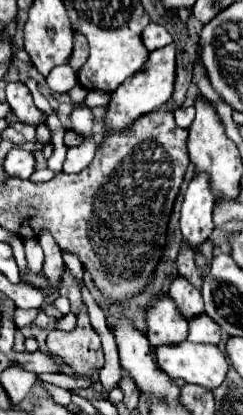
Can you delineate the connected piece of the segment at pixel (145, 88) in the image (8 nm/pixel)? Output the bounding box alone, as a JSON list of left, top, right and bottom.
[105,43,177,131]

